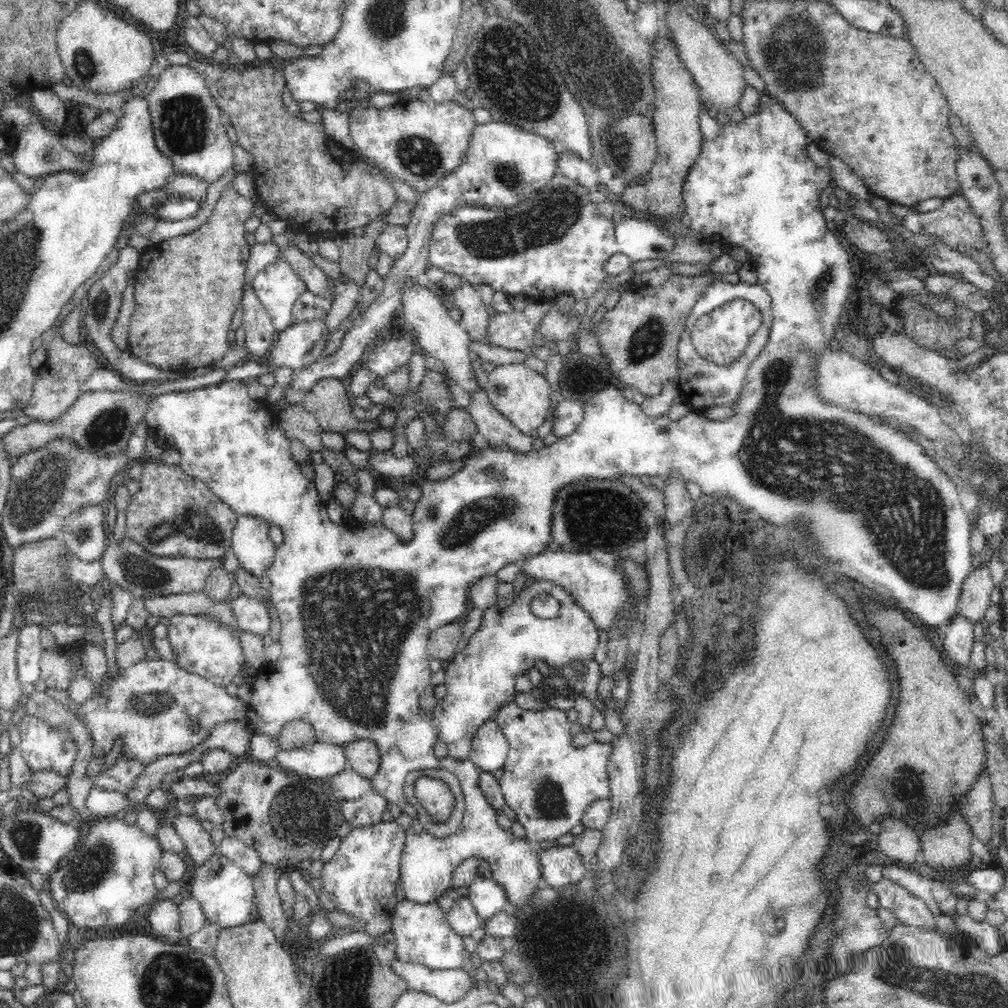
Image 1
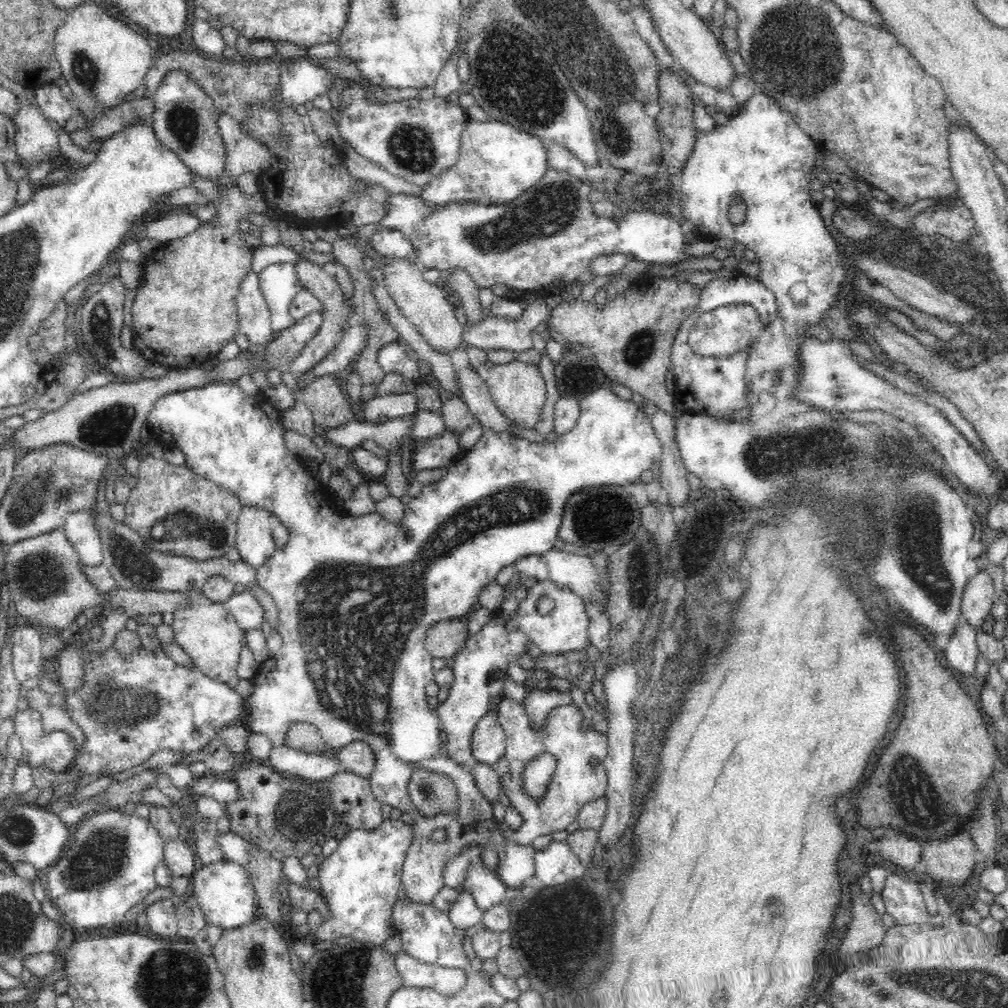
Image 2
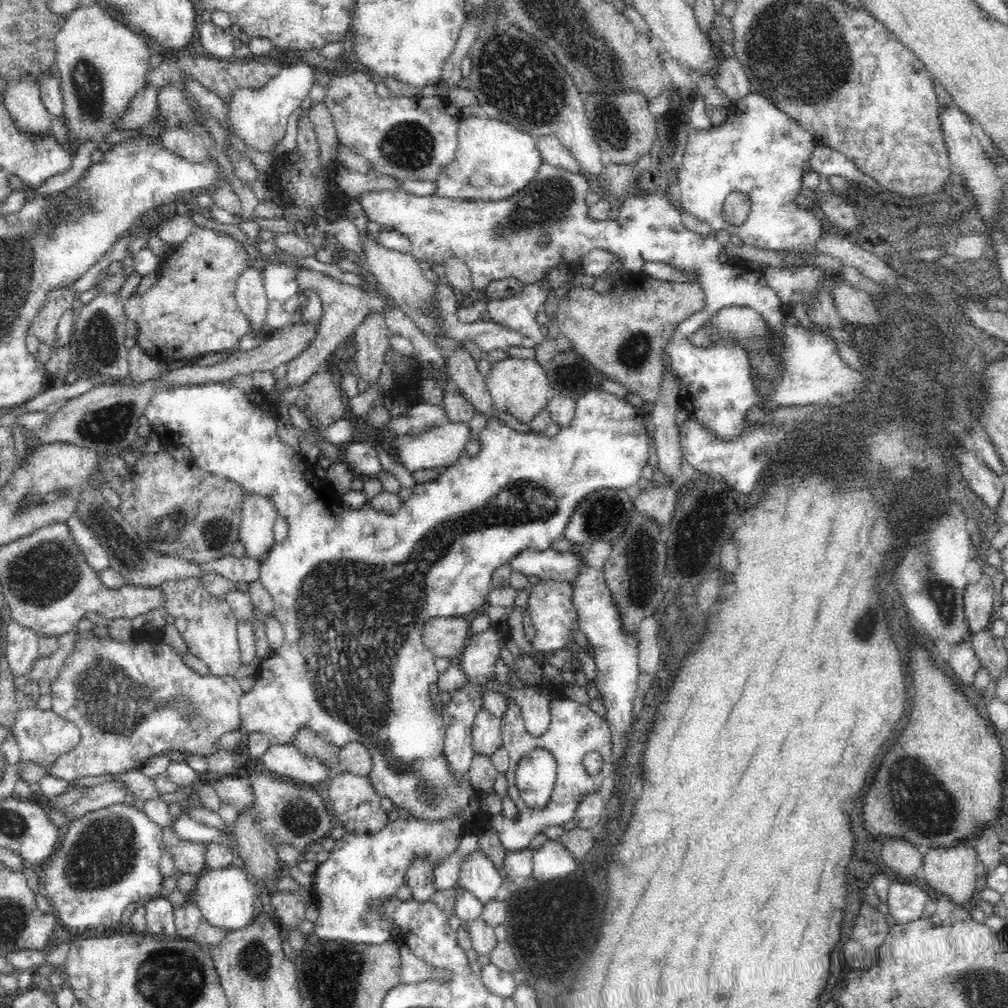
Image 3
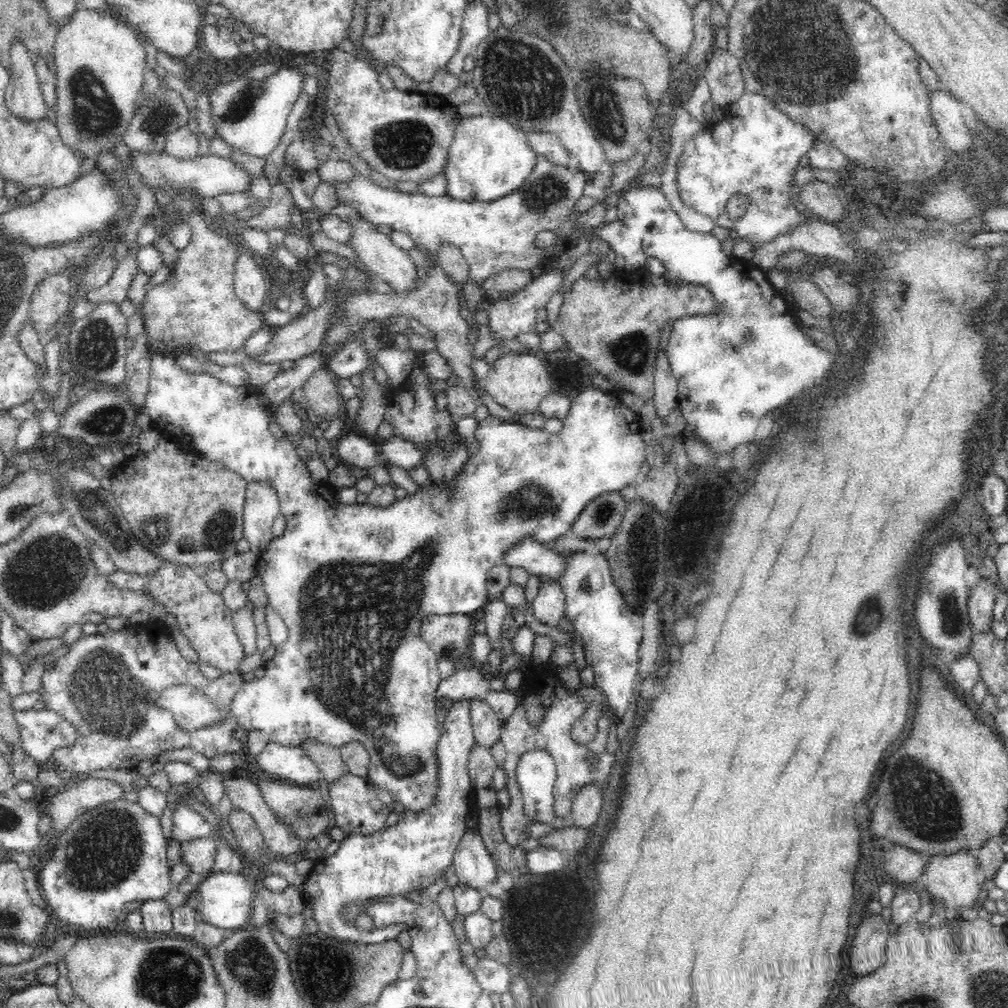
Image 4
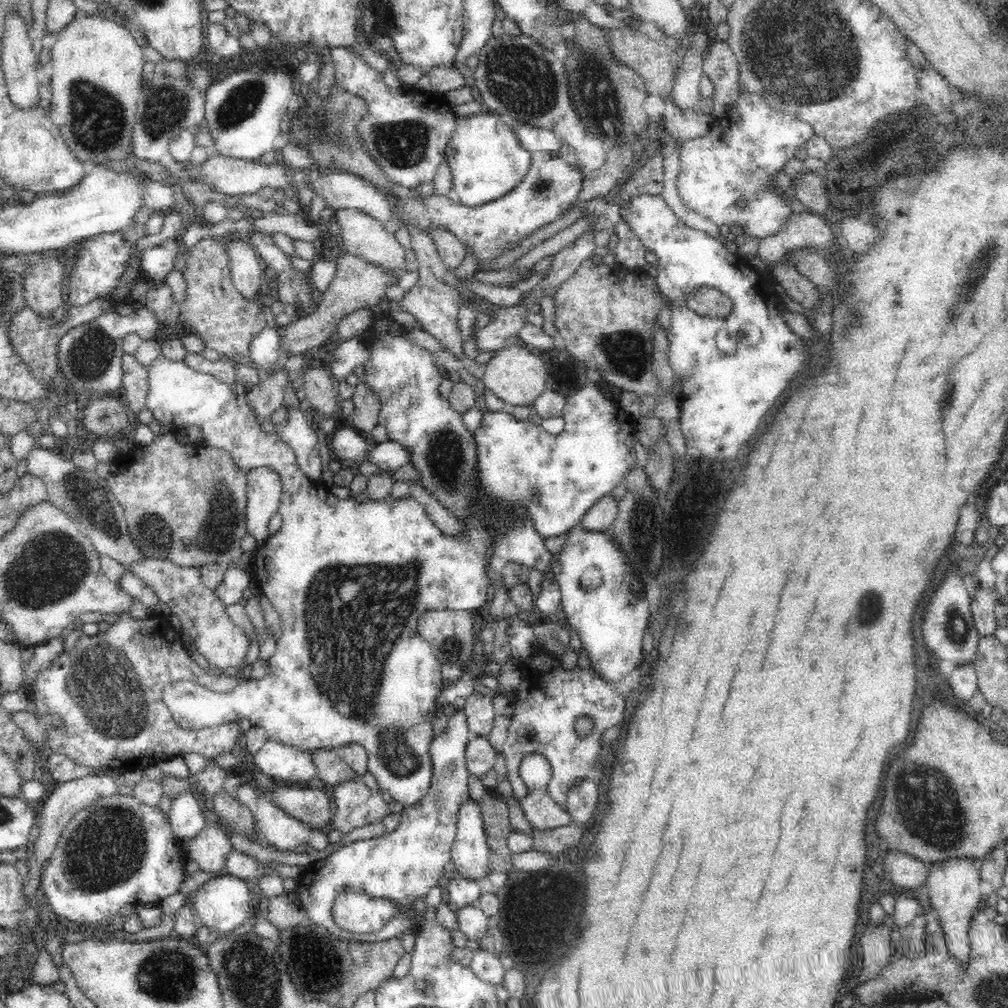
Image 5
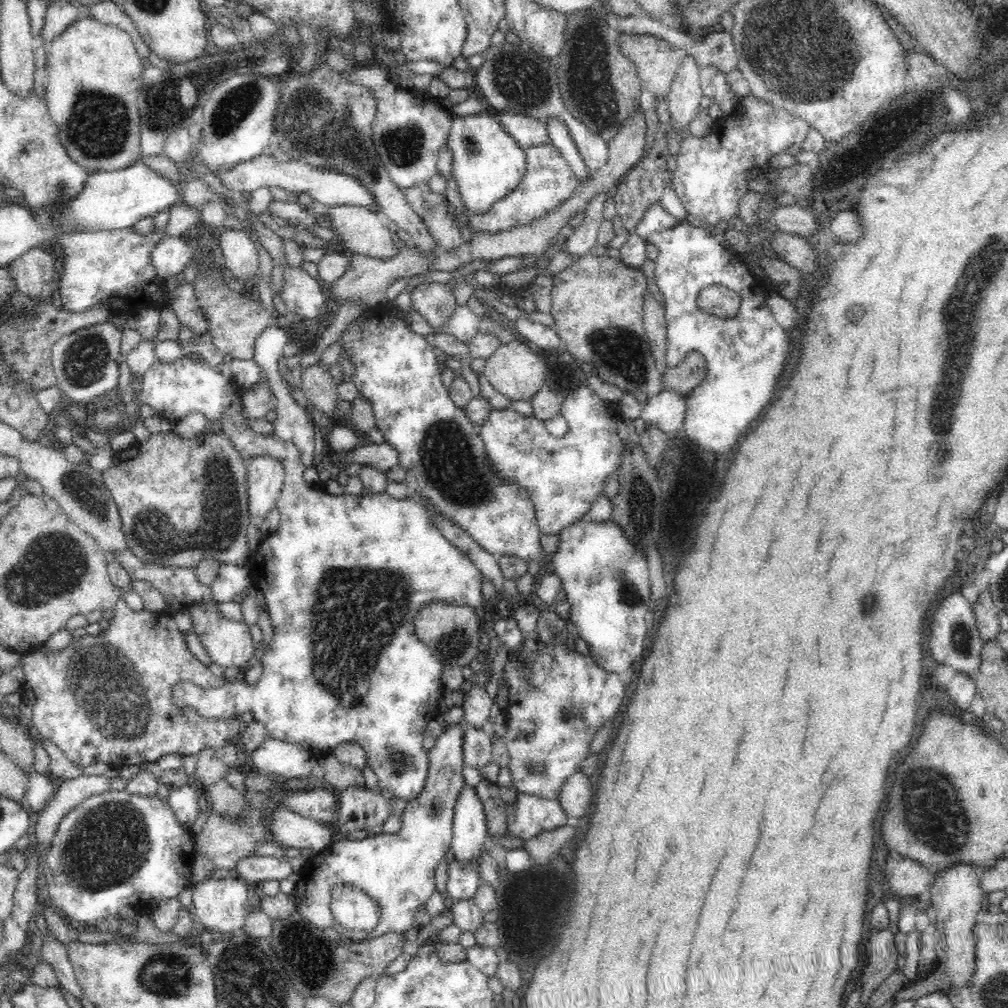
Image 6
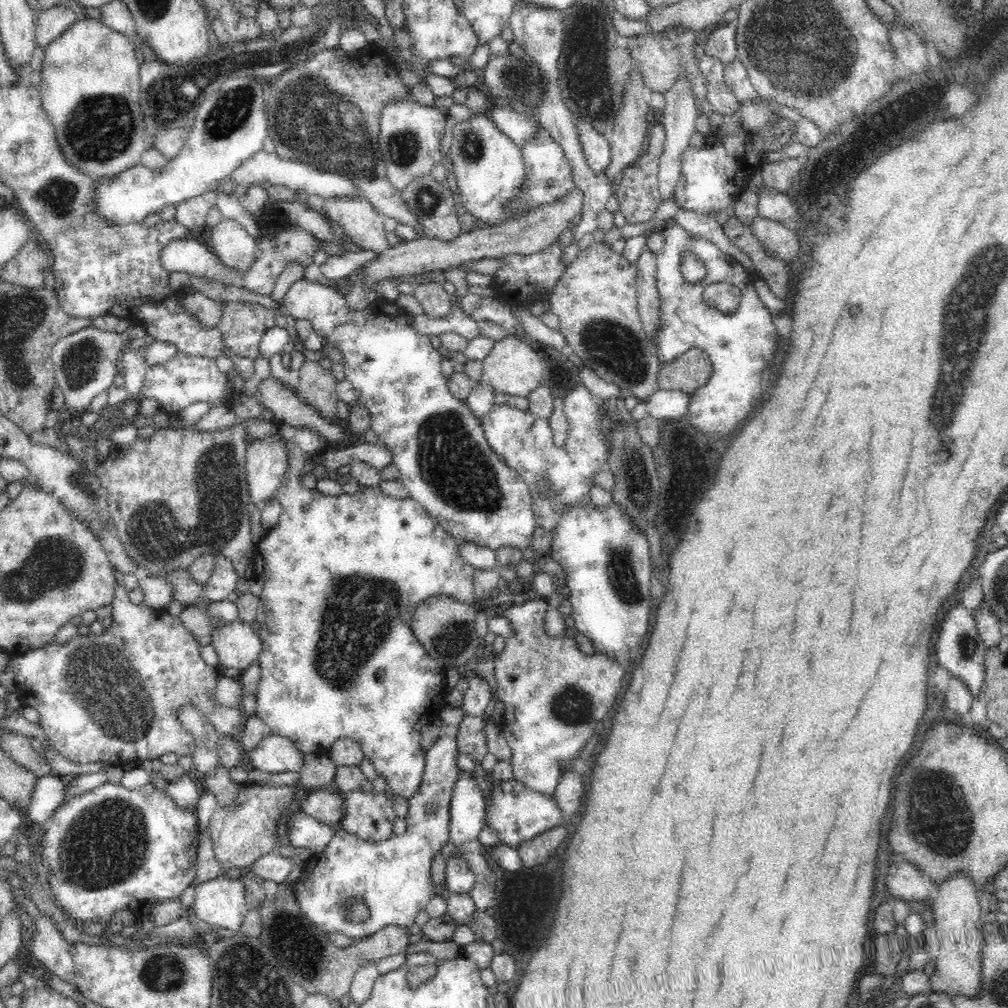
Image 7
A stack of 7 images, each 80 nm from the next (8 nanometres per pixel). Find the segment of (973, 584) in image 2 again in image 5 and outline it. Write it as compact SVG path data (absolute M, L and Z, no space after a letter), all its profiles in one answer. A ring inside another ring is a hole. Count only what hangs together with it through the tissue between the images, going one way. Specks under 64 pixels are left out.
M980 587L972 592L971 613L975 627L980 636L990 636L995 634L997 629L996 617L994 617L994 607L997 605L998 596L992 588Z

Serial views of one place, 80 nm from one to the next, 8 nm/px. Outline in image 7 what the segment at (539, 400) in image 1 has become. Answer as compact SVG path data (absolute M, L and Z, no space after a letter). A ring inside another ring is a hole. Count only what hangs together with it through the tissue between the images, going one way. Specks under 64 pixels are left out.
M508 335L502 340L492 344L492 350L482 360L483 377L493 390L498 394L527 398L528 394L542 382L542 373L545 372L544 359L528 343L523 342L516 336Z

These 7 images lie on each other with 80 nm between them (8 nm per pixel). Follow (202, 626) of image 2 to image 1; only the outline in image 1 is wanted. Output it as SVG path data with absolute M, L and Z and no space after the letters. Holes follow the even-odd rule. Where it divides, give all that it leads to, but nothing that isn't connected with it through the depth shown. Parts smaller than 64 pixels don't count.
M210 612L175 614L170 618L167 639L178 666L216 683L216 686L226 688L245 660L239 632L235 632L231 623L223 622L218 615L212 615Z

